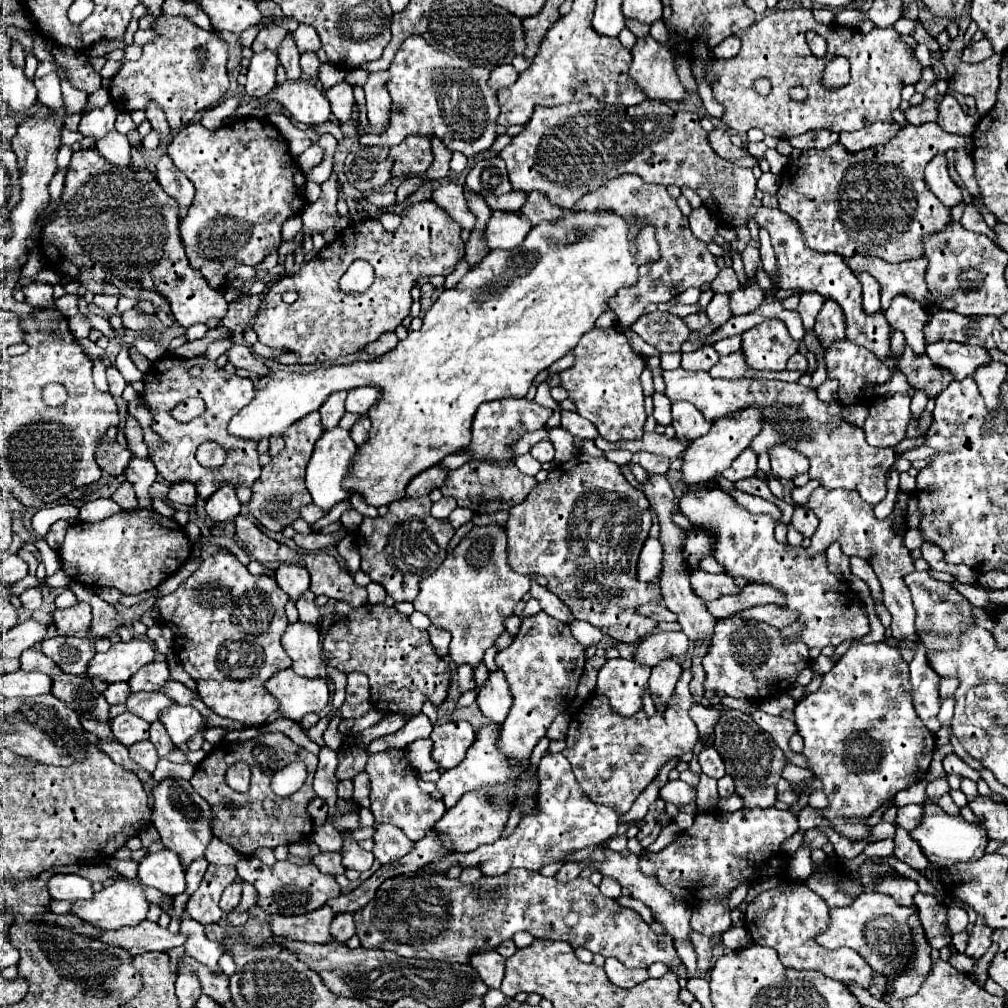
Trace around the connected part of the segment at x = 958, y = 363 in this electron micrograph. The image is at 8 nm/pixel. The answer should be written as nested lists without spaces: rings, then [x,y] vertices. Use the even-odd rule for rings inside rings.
[[[946,340],[928,344],[925,352],[934,365],[950,369],[958,381],[972,375],[982,363],[990,361],[984,347]]]

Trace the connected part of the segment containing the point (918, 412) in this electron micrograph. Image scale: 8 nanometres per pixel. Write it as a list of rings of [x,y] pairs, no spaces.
[[[916,391],[914,399],[912,399],[912,417],[914,417],[914,421],[918,421],[922,417],[922,411],[926,407],[926,401],[928,401],[926,395],[922,395],[920,391]]]

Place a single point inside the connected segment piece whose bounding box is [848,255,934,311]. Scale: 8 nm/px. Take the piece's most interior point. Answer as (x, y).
(906, 278)

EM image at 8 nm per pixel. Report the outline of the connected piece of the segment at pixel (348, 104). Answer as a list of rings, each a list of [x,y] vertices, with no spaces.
[[[346,81],[336,83],[330,89],[324,89],[324,95],[328,97],[330,105],[332,105],[332,113],[340,123],[346,123],[352,117],[354,111],[354,95],[352,95],[352,87]]]

